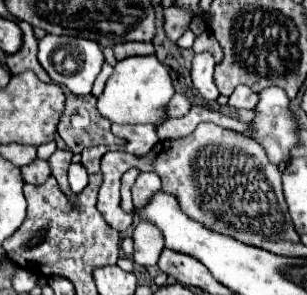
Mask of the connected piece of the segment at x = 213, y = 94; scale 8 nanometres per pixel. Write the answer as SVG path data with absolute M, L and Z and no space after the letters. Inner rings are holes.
M208 51L196 53L192 59L192 81L194 81L194 87L200 91L200 95L208 101L216 101L220 97L220 93L214 85L212 73L214 73L212 53L208 53Z

